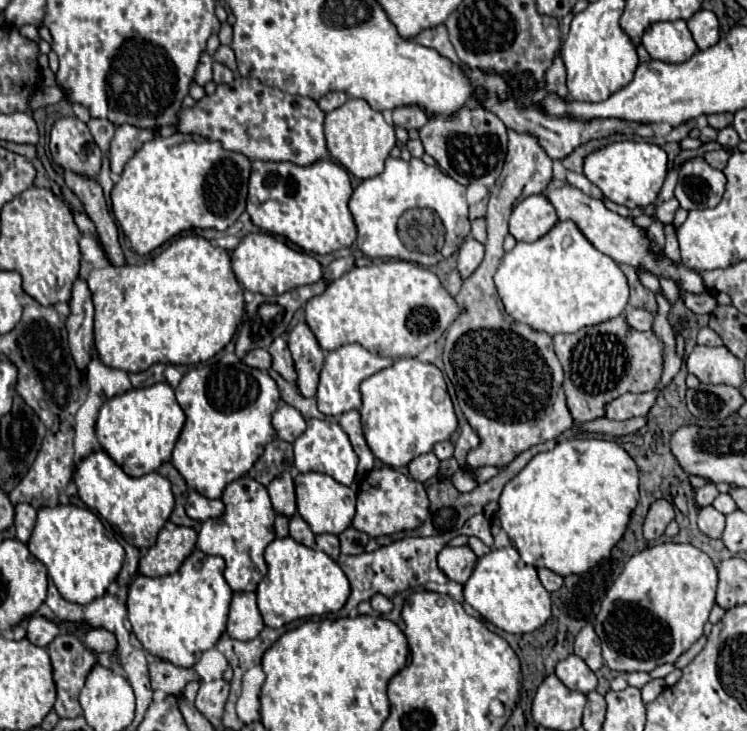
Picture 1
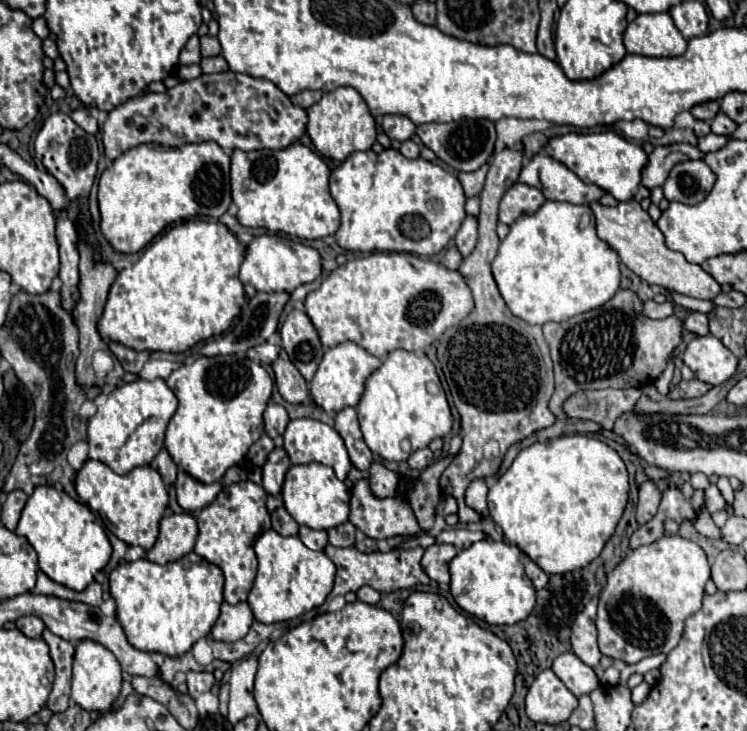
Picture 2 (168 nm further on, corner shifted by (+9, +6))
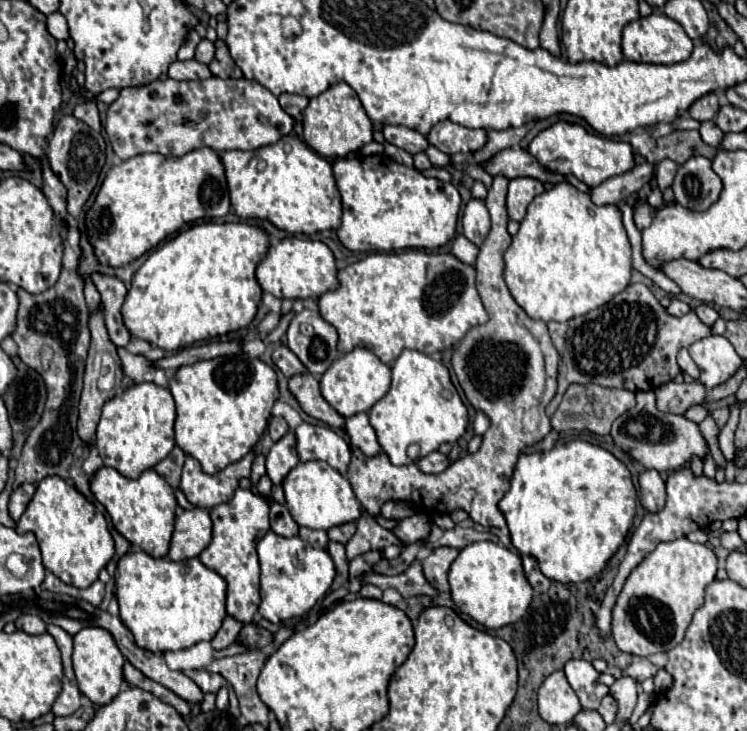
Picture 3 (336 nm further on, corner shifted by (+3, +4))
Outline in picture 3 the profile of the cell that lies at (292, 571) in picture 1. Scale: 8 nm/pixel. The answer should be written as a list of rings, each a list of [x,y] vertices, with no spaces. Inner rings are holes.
[[[267,532],[257,544],[261,564],[261,604],[259,614],[273,624],[293,618],[302,618],[315,606],[319,598],[329,590],[335,578],[335,566],[327,550],[317,550],[299,536],[283,538],[275,532]]]

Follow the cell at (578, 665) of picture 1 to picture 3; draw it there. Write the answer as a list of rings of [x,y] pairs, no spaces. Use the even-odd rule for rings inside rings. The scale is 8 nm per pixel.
[[[569,660],[565,674],[585,710],[597,710],[603,696],[609,694],[609,688],[599,682],[599,672],[587,660]]]

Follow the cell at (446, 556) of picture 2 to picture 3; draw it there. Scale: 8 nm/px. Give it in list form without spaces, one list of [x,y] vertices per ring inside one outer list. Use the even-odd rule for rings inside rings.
[[[435,548],[425,560],[423,560],[423,574],[427,582],[437,588],[439,592],[449,592],[447,572],[451,562],[457,558],[457,548]]]

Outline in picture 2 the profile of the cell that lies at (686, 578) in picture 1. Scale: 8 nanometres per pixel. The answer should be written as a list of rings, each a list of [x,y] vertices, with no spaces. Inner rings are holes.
[[[663,536],[653,544],[631,550],[609,574],[607,584],[599,596],[597,608],[597,632],[601,654],[623,660],[625,664],[637,664],[653,654],[669,654],[681,640],[685,620],[701,610],[705,584],[709,580],[709,562],[701,546],[681,536]]]

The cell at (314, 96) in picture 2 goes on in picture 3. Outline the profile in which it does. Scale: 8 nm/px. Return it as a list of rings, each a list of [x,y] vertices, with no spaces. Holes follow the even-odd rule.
[[[279,94],[277,100],[279,100],[281,108],[283,108],[291,118],[295,118],[295,120],[301,122],[301,112],[305,110],[305,106],[307,106],[307,102],[309,102],[307,98],[297,96],[297,94]]]

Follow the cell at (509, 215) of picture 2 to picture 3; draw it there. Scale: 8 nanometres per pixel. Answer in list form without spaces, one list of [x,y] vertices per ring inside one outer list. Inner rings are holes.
[[[513,178],[513,180],[509,180],[507,210],[509,210],[511,220],[521,222],[531,200],[543,192],[545,192],[543,182],[537,178]]]

